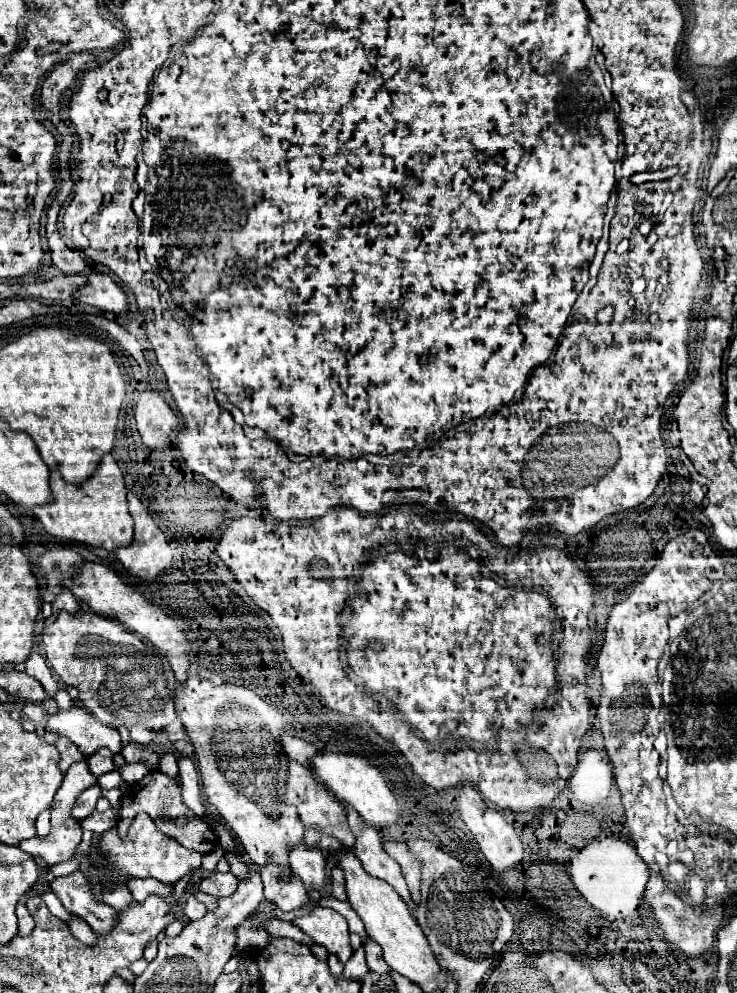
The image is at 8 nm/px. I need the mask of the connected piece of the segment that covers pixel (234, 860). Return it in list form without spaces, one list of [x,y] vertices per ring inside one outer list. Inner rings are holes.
[[[226,852],[225,858],[229,862],[230,871],[238,878],[245,879],[249,874],[248,866],[243,863],[233,852]]]

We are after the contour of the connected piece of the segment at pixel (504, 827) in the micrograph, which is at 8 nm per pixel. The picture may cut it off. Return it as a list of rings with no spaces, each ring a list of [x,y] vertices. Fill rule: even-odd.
[[[465,785],[461,789],[457,801],[459,801],[461,819],[465,821],[469,831],[475,835],[475,839],[479,843],[479,849],[485,855],[485,859],[491,863],[491,867],[495,871],[507,871],[507,869],[517,867],[521,857],[523,857],[523,843],[521,843],[519,835],[515,833],[515,829],[503,819],[503,815],[499,811],[495,811],[495,809],[485,807],[485,801],[481,799],[481,795],[469,785]]]

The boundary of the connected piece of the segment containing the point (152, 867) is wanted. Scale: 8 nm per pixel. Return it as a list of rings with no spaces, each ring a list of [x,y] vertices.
[[[139,813],[133,819],[129,827],[129,835],[125,839],[119,839],[115,827],[105,831],[101,837],[101,851],[109,855],[109,877],[107,879],[117,881],[117,883],[125,883],[129,877],[153,877],[161,883],[173,885],[181,877],[191,873],[193,869],[201,867],[201,853],[191,851],[183,847],[181,843],[177,843],[173,837],[163,835],[155,827],[151,817],[145,813]]]

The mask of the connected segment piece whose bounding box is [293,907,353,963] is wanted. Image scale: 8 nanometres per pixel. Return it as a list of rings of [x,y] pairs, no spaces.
[[[315,907],[309,915],[297,917],[293,921],[301,931],[305,931],[317,945],[323,945],[341,963],[347,963],[353,949],[349,945],[349,927],[345,917],[333,909]]]

